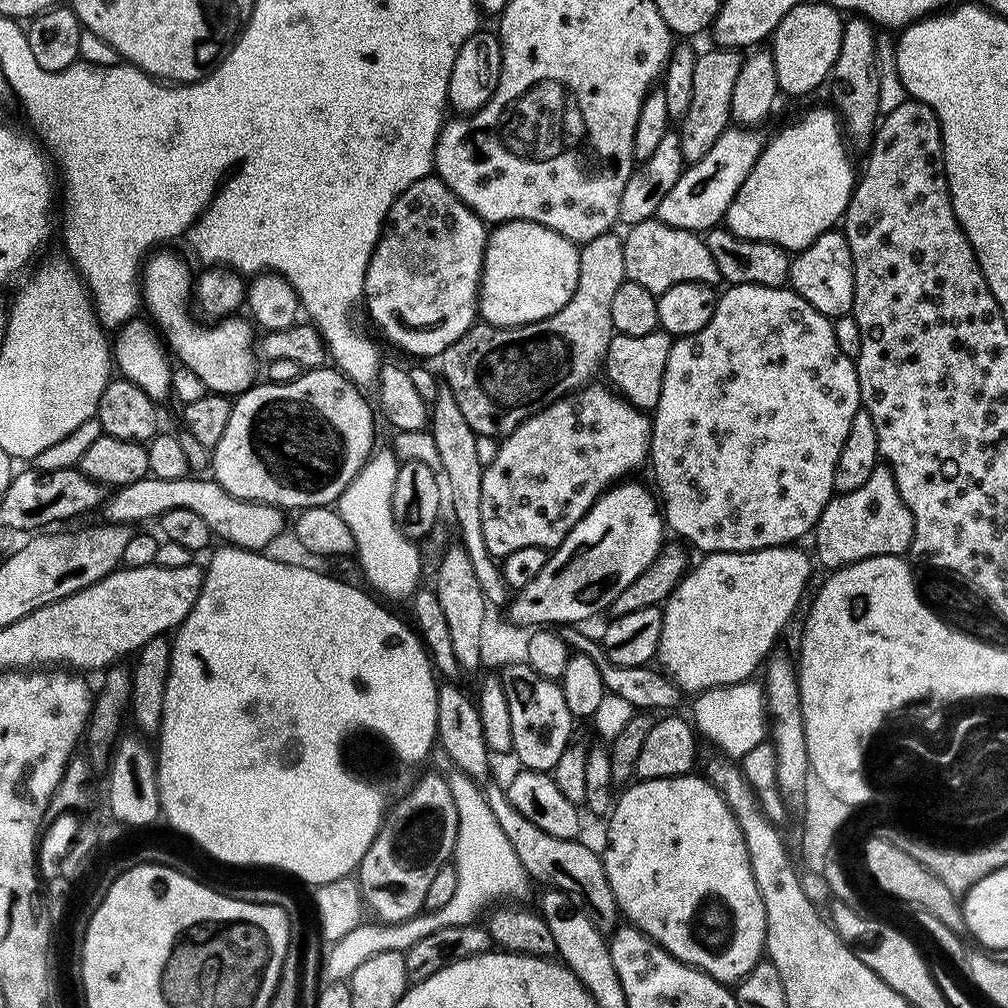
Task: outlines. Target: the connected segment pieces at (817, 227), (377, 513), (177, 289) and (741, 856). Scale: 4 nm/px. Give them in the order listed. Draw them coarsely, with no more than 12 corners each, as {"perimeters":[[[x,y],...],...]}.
{"perimeters":[[[837,113],[761,147],[728,207],[741,240],[810,246],[858,172]],[[373,451],[341,494],[354,556],[381,597],[407,601],[417,545],[392,509],[400,464]],[[156,250],[142,304],[171,355],[209,393],[258,380],[253,325],[240,314],[192,320],[194,272]],[[703,775],[617,795],[602,859],[623,919],[735,985],[766,910]]]}

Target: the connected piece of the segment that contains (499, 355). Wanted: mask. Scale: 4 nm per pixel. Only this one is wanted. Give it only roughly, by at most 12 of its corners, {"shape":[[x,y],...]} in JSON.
{"shape":[[615,231],[550,318],[477,322],[438,357],[477,437],[587,385],[616,332]]}

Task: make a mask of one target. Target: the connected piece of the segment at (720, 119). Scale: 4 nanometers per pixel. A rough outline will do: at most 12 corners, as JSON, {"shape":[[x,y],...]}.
{"shape":[[713,47],[694,62],[693,97],[679,121],[696,164],[732,120],[739,51]]}

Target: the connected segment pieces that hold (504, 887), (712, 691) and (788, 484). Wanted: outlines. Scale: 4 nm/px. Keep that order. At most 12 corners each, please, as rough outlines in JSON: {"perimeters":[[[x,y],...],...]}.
{"perimeters":[[[446,779],[459,822],[458,881],[444,906],[401,923],[361,922],[329,947],[327,979],[374,954],[520,898],[530,878],[481,785]],[[756,682],[693,699],[695,731],[721,757],[765,743],[770,720]],[[734,284],[673,339],[664,523],[800,542],[862,410],[833,321]]]}

